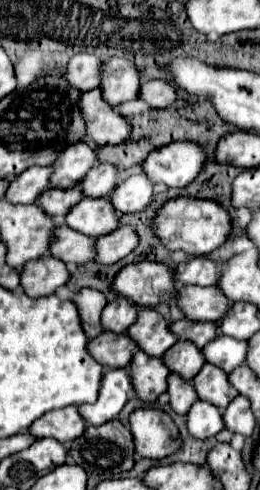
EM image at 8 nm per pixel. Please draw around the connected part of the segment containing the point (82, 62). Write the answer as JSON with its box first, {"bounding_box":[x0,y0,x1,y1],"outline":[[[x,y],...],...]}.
{"bounding_box":[67,53,103,91],"outline":[[[77,53],[71,57],[67,65],[67,75],[69,83],[77,87],[79,91],[89,91],[101,85],[103,71],[101,71],[101,61],[95,55],[87,53]]]}

